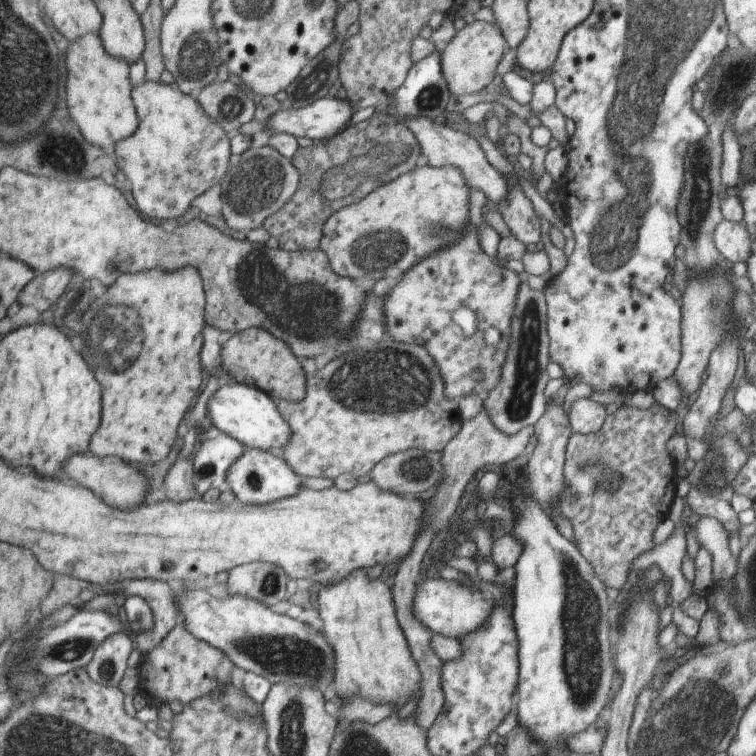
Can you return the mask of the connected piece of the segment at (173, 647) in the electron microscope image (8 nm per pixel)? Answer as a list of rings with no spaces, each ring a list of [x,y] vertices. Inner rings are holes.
[[[182,621],[157,648],[147,652],[139,665],[142,693],[139,704],[148,703],[158,709],[161,704],[178,700],[184,706],[204,696],[221,695],[232,685],[232,670],[236,667],[221,649],[214,648],[187,628]]]

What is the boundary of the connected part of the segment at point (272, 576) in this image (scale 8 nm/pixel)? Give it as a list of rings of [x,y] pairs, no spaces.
[[[265,561],[238,565],[229,570],[228,591],[232,596],[248,596],[271,608],[287,600],[288,576],[280,566]]]

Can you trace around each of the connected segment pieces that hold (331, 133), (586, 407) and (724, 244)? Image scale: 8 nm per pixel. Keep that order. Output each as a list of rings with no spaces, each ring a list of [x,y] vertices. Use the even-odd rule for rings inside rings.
[[[324,97],[302,108],[290,108],[276,112],[268,120],[270,134],[284,132],[295,137],[311,138],[314,142],[323,139],[334,141],[342,134],[352,116],[358,112],[350,100]]]
[[[588,397],[572,402],[568,420],[574,433],[600,434],[606,420],[606,408],[601,403]]]
[[[723,219],[714,232],[714,244],[723,261],[729,265],[746,262],[752,254],[754,240],[743,223]]]

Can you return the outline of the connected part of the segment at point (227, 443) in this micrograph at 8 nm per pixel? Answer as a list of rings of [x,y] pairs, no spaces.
[[[212,433],[203,440],[203,445],[195,458],[196,486],[200,497],[210,488],[223,490],[226,474],[230,466],[242,456],[246,447],[224,433]]]

